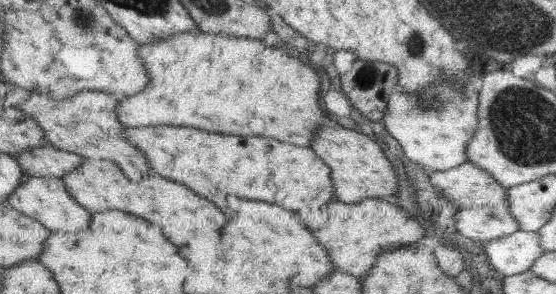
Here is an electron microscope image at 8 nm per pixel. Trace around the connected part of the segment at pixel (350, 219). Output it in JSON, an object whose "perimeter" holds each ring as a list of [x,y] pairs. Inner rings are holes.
{"perimeter":[[[367,197],[360,203],[334,199],[327,203],[327,213],[328,227],[312,231],[312,235],[328,251],[336,271],[357,278],[364,277],[372,269],[378,256],[410,246],[410,243],[424,242],[426,235],[426,229],[408,215],[408,209],[394,206],[385,199]]]}

